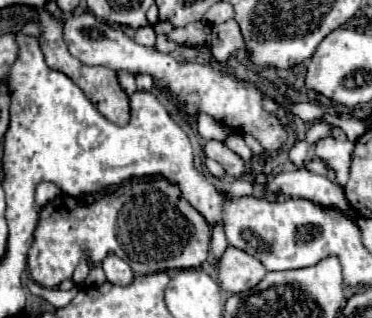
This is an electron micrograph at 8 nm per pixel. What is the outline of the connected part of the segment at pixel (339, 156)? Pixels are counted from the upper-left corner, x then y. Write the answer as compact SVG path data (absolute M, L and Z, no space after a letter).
M322 137L314 145L316 157L320 157L326 163L326 167L336 173L336 183L340 187L344 187L346 181L348 181L352 151L354 151L354 143L340 141L340 139L334 139L334 137Z

